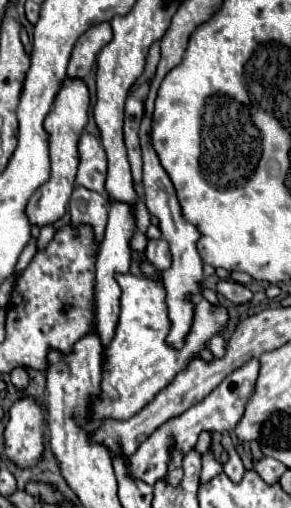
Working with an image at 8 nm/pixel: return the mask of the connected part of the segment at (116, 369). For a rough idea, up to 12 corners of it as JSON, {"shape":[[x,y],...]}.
{"shape":[[119,274],[115,336],[87,434],[129,420],[227,324],[203,296],[183,350],[165,344],[165,288]]}

